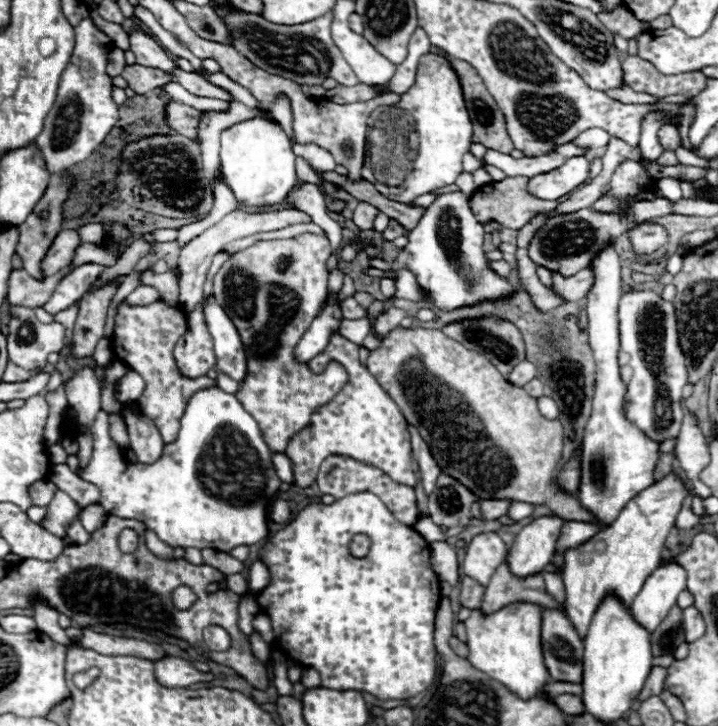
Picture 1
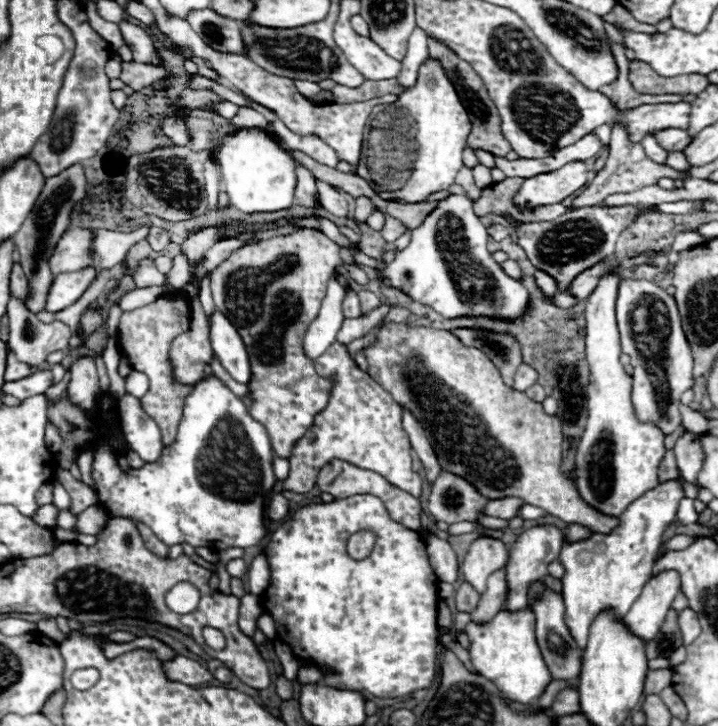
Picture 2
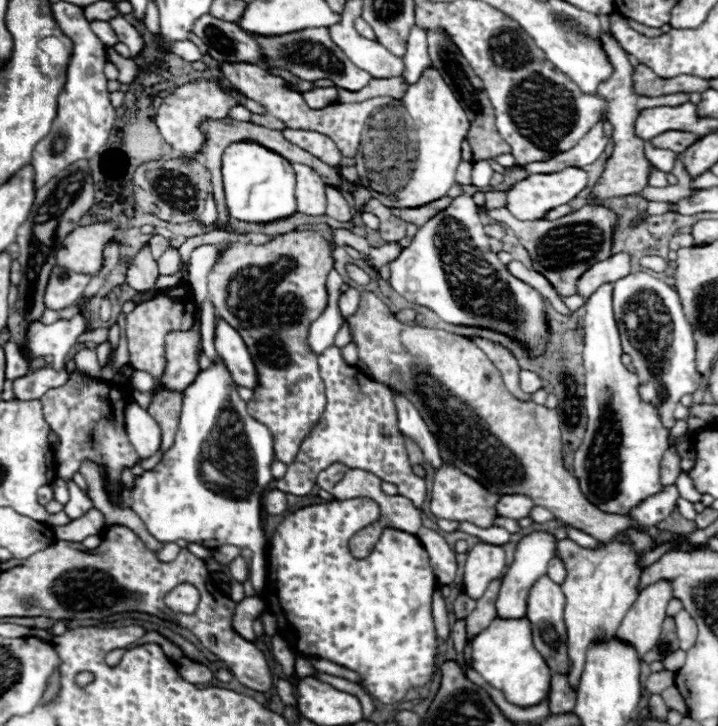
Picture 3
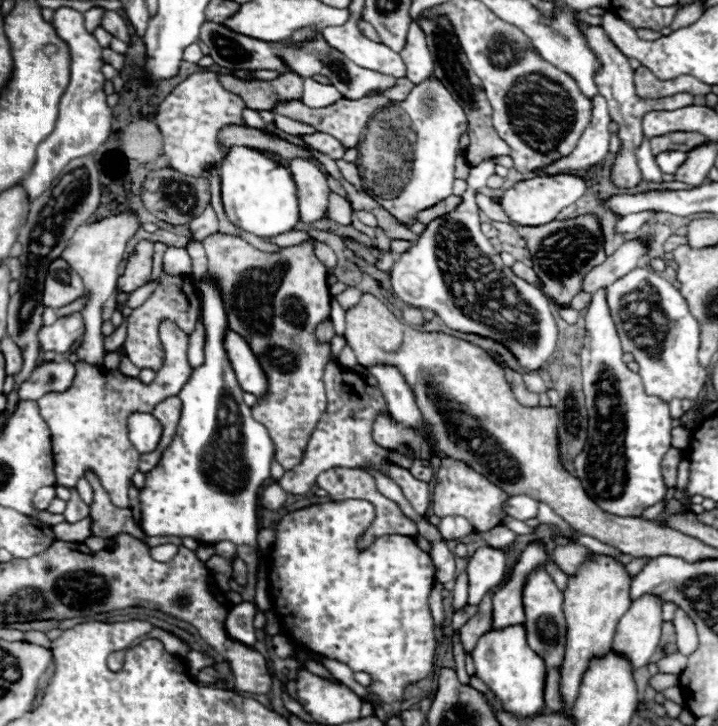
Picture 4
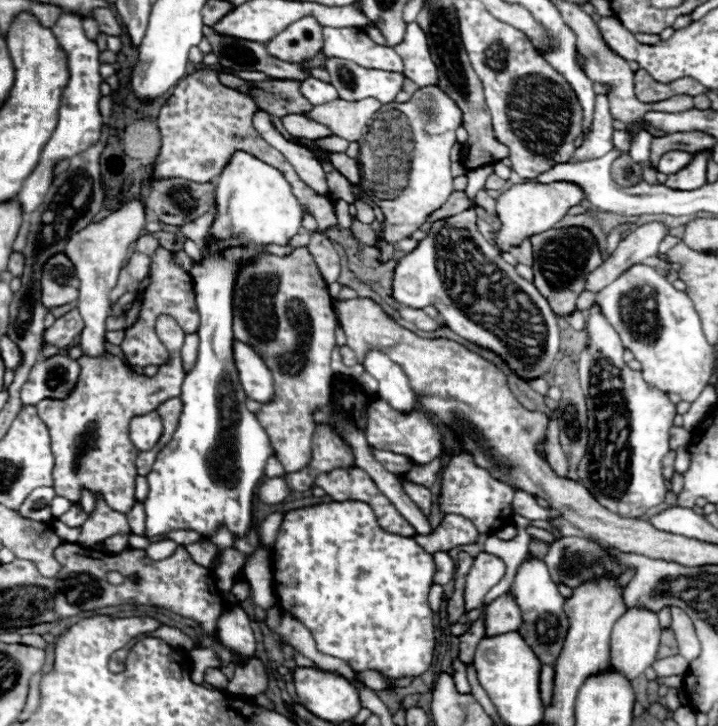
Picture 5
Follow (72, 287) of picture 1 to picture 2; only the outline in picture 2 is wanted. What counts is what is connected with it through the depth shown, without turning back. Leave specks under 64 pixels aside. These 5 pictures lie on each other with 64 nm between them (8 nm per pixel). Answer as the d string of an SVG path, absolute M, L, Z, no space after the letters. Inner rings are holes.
M94 268L56 274L52 280L52 286L48 290L46 310L58 312L58 310L64 310L66 306L74 304L84 294L84 290L94 282L94 278L96 278Z

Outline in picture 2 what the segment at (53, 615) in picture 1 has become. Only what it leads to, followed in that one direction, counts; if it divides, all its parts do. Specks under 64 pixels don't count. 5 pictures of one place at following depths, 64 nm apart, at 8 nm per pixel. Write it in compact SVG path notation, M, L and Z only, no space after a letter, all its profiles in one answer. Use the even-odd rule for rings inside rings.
M48 618L48 620L38 622L38 630L40 630L44 636L48 636L50 640L54 640L54 642L60 642L60 640L64 638L64 634L58 632L58 626L56 626L56 620L54 620L54 618Z

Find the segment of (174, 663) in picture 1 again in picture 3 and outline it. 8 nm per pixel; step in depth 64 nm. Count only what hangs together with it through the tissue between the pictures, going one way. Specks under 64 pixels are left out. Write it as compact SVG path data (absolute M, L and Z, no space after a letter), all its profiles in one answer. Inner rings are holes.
M182 658L178 662L178 670L184 676L184 680L188 680L192 684L204 684L204 682L210 682L214 678L214 672L208 666L196 664L190 658Z

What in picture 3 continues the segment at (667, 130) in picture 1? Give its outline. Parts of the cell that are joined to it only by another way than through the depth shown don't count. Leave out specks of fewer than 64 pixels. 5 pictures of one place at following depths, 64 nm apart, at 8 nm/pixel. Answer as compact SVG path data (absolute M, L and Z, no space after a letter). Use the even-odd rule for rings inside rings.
M664 132L662 136L656 136L652 142L654 148L672 150L672 152L684 152L688 146L698 142L700 136L694 136L692 132Z

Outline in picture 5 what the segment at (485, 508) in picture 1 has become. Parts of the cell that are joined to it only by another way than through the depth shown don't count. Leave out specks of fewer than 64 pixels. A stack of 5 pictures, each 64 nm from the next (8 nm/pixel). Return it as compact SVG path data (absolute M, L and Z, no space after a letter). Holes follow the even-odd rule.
M524 490L514 492L514 514L522 514L528 520L548 520L548 522L562 518L562 514L556 508L542 508L536 502L536 498Z

